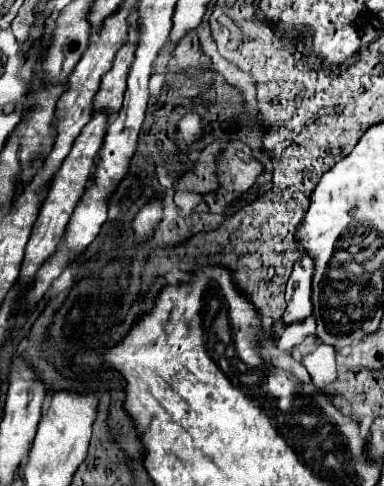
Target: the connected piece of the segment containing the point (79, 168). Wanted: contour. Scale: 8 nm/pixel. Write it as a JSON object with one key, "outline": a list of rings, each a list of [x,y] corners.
{"outline":[[[95,113],[91,117],[91,121],[83,127],[81,135],[77,137],[77,141],[75,141],[71,153],[67,155],[67,159],[63,161],[63,165],[55,173],[49,195],[43,203],[43,209],[39,211],[39,217],[33,225],[31,239],[29,239],[27,249],[25,249],[25,259],[23,259],[23,265],[21,265],[21,283],[23,285],[29,283],[29,277],[33,277],[33,273],[41,267],[41,263],[53,255],[57,243],[61,241],[61,237],[65,233],[65,227],[69,223],[69,217],[71,217],[71,213],[73,213],[73,209],[75,209],[85,185],[87,185],[87,179],[91,175],[91,167],[93,167],[93,163],[97,159],[97,153],[101,149],[107,125],[109,125],[109,115],[107,113]]]}

